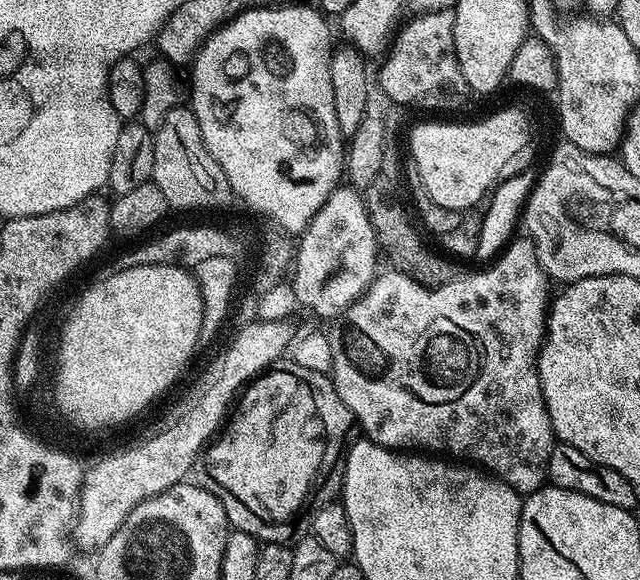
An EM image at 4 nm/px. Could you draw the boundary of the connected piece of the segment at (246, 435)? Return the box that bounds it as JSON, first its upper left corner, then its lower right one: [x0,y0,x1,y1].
[195,360,355,543]

